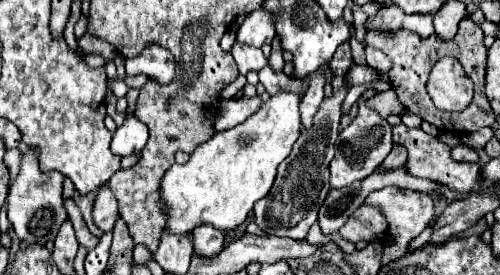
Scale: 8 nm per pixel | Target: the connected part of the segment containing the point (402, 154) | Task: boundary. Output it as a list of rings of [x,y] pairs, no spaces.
[[[394,144],[392,146],[392,150],[390,150],[390,154],[384,158],[384,162],[380,164],[380,168],[378,170],[392,170],[392,168],[402,168],[404,166],[404,162],[406,162],[406,150],[402,148],[402,146],[398,146],[398,144]]]

